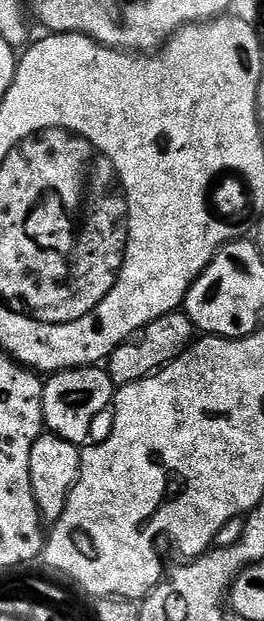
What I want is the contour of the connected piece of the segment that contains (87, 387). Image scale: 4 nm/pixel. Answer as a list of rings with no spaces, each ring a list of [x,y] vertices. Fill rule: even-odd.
[[[104,366],[72,367],[66,371],[50,374],[44,380],[42,409],[44,430],[51,435],[63,437],[78,445],[90,442],[89,434],[101,414],[110,410],[115,394],[113,378]],[[89,439],[89,440],[88,440]]]

